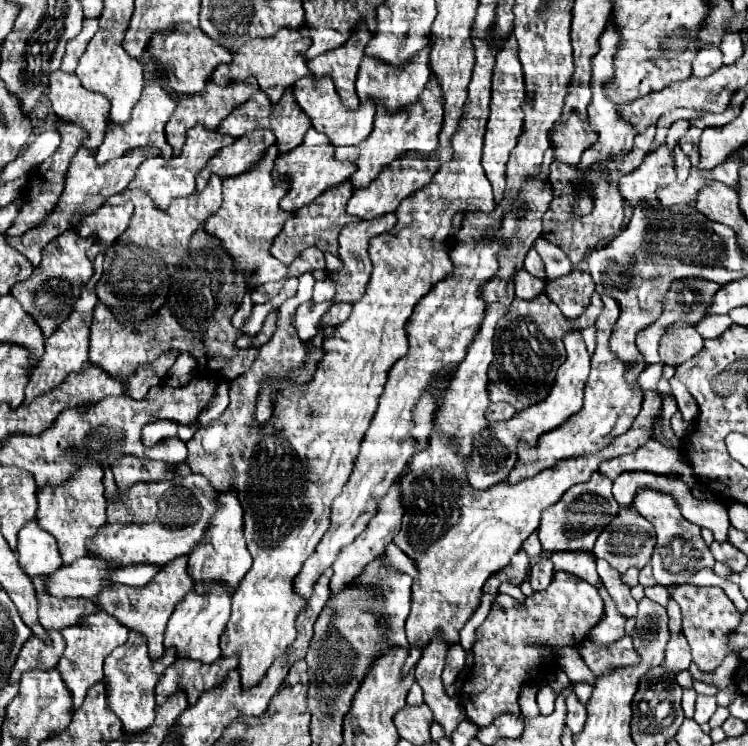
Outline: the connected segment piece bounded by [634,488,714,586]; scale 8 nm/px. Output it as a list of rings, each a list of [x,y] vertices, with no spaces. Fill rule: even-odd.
[[[642,488],[638,490],[636,498],[634,498],[634,508],[652,522],[654,530],[656,530],[656,550],[652,554],[652,568],[654,568],[654,578],[658,584],[664,586],[674,586],[674,584],[684,584],[690,582],[690,578],[702,570],[702,568],[712,568],[714,566],[714,558],[708,550],[708,546],[704,544],[702,536],[700,536],[700,526],[688,522],[682,514],[680,514],[680,506],[678,502],[658,490],[650,490],[650,488]],[[696,552],[704,552],[702,558],[696,558],[692,554]],[[706,562],[706,564],[704,564]]]

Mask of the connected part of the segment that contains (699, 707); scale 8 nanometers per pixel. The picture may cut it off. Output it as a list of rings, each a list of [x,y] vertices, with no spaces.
[[[698,696],[696,698],[696,714],[694,714],[694,720],[698,724],[704,724],[710,720],[710,716],[716,712],[718,704],[716,704],[716,698],[714,696]]]

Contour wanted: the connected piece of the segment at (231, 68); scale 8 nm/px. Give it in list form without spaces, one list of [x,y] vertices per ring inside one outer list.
[[[280,30],[280,34],[276,34],[276,38],[256,38],[250,40],[248,44],[244,44],[240,50],[236,50],[236,54],[232,56],[232,62],[222,64],[214,70],[212,80],[218,86],[226,86],[230,80],[246,80],[248,76],[258,78],[258,86],[262,92],[266,92],[270,96],[272,102],[276,102],[286,88],[290,88],[294,82],[298,82],[304,72],[306,76],[310,74],[308,70],[308,60],[304,58],[304,50],[308,50],[310,42],[308,38],[304,38],[300,32],[292,32],[292,30]]]

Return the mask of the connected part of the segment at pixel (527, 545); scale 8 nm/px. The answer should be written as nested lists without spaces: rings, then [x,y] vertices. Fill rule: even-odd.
[[[534,532],[534,534],[530,534],[530,538],[526,538],[526,540],[524,540],[522,550],[524,550],[530,558],[536,558],[536,556],[540,556],[540,554],[542,554],[542,546],[540,546],[540,542],[538,542],[536,532]]]

